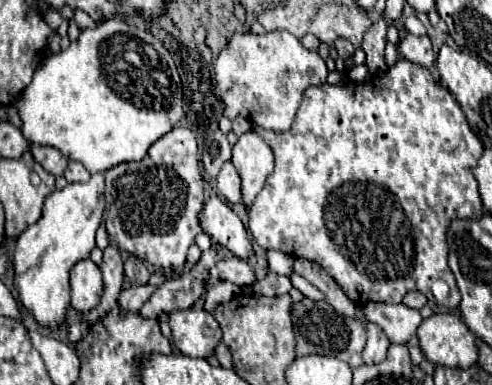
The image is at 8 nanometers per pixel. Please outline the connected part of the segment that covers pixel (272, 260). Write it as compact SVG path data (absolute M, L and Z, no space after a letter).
M269 249L267 251L267 269L279 275L291 275L291 267L293 267L293 257L289 257L287 253Z

